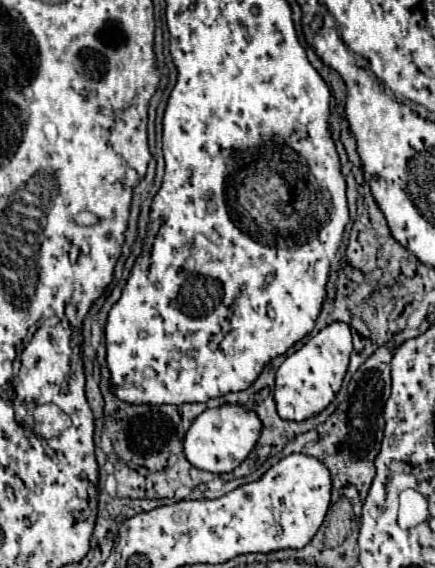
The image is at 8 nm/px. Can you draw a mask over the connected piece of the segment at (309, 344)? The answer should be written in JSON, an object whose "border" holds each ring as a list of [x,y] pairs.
{"border":[[[333,322],[319,330],[313,338],[309,338],[303,348],[291,356],[279,366],[277,378],[275,378],[275,404],[277,414],[283,420],[307,420],[319,412],[323,412],[335,394],[341,388],[343,376],[349,366],[349,354],[353,350],[351,344],[351,330],[345,322]]]}

